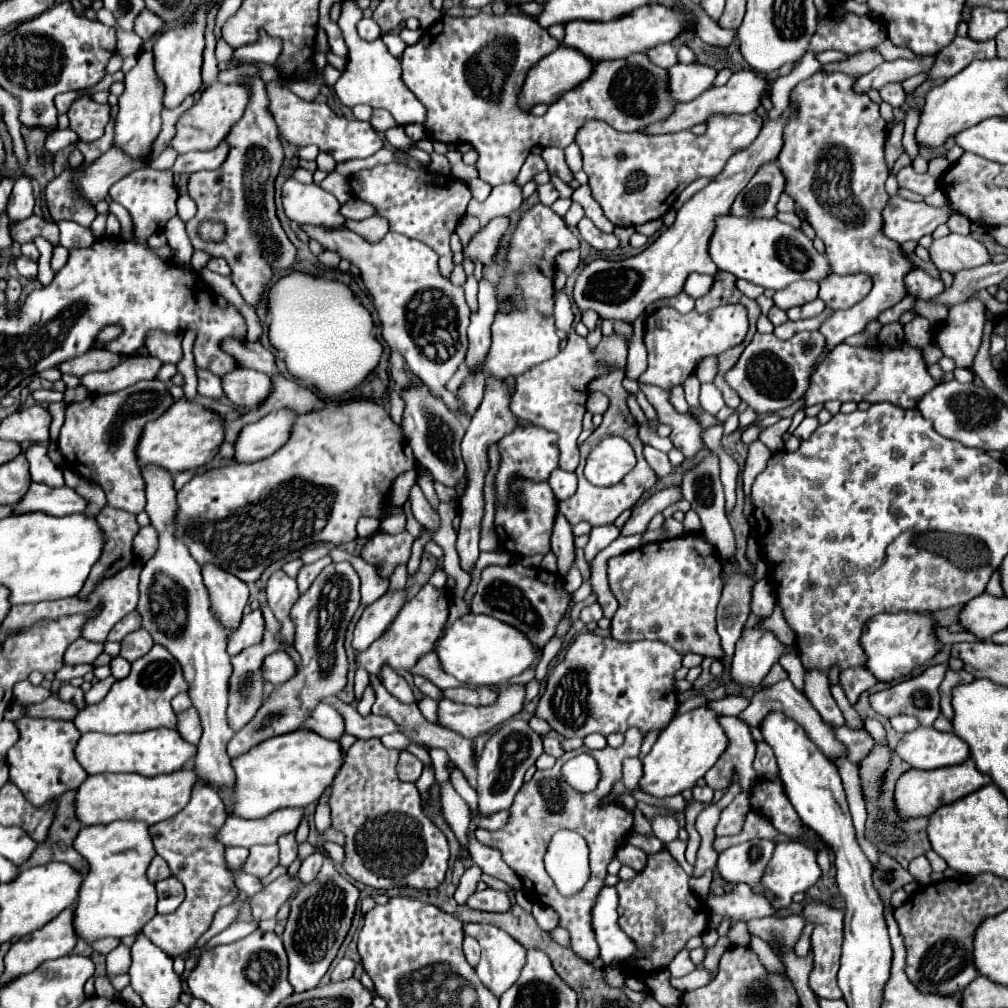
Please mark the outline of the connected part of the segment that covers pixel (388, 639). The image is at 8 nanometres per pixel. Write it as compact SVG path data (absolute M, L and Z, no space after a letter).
M422 586L422 590L400 610L396 620L390 624L390 628L384 632L382 638L378 638L368 650L358 652L354 662L358 668L364 668L368 674L378 676L382 662L388 662L394 670L410 670L416 666L416 662L432 652L436 638L440 636L446 618L448 618L448 604L450 604L450 590L448 588L434 588L434 586Z

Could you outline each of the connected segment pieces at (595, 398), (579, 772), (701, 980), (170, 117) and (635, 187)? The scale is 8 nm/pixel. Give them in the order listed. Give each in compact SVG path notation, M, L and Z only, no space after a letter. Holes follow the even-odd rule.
M590 392L588 398L588 412L592 414L604 414L608 410L608 396L602 392Z
M578 754L578 756L570 758L562 766L562 776L566 778L566 782L572 782L572 786L580 792L594 790L600 780L596 760L590 754Z
M696 968L694 972L690 972L688 976L682 976L682 978L670 978L670 984L682 992L690 992L690 990L696 990L696 988L702 988L706 986L708 982L712 982L716 976L716 972L708 970L708 968Z
M188 98L188 100L182 102L182 106L178 106L178 110L162 110L162 132L160 132L160 138L156 138L156 154L152 154L152 156L158 156L164 150L164 142L170 142L170 138L174 136L174 122L176 122L176 118L186 108L190 108L192 102L194 102L194 98Z
M758 112L712 114L706 120L706 132L702 136L696 136L688 130L688 132L680 132L680 134L666 134L666 136L658 136L658 138L648 138L646 134L640 134L640 132L630 132L630 134L618 132L602 120L592 120L592 122L586 122L578 130L576 144L582 150L584 172L590 178L588 186L592 188L592 196L602 206L604 216L614 226L638 226L638 224L646 224L650 220L662 218L668 212L668 208L672 206L672 202L676 200L676 194L680 194L680 190L686 188L688 184L692 184L696 178L700 178L700 176L714 178L716 174L720 174L720 170L726 166L728 158L736 150L748 146L756 138L756 134L760 132L760 126L762 126L762 118L758 116ZM616 152L626 152L626 160L618 160Z

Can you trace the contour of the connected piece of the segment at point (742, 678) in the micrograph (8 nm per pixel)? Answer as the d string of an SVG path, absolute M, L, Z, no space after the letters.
M760 626L744 628L740 640L736 642L730 676L734 682L756 688L780 656L788 652L796 652L796 648L782 644L772 632Z

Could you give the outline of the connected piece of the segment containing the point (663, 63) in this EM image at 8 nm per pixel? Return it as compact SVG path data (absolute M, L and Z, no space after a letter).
M658 44L654 48L648 48L644 52L644 56L648 56L648 60L660 68L668 68L668 66L674 66L676 64L676 50L672 44Z

